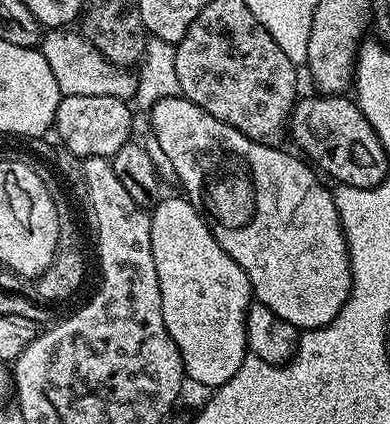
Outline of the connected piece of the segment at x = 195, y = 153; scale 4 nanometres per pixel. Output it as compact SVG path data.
M180 93L159 100L148 112L148 115L150 121L153 122L152 138L159 145L159 149L163 149L163 153L167 153L167 161L171 161L171 169L176 182L181 182L182 189L180 188L180 190L208 220L215 241L219 241L219 245L229 254L231 261L235 261L235 265L239 265L239 269L243 269L243 273L247 273L249 283L253 287L253 299L267 305L267 309L271 309L271 313L283 317L283 321L295 325L301 331L313 331L316 327L326 327L339 313L339 309L343 309L343 305L349 300L349 294L353 288L353 274L349 268L349 246L341 228L339 213L335 209L333 193L328 186L325 188L321 184L322 176L304 158L298 157L296 154L288 155L287 152L280 151L282 149L280 146L256 143L253 139L248 139L243 133L239 133L239 129L219 121L219 117L207 113L207 109L195 105Z

